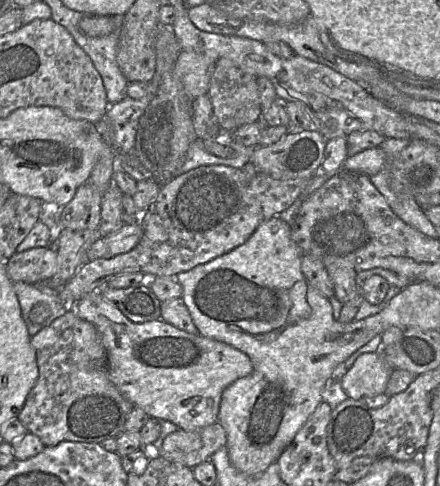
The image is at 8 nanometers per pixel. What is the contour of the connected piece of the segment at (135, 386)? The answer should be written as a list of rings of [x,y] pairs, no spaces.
[[[98,291],[82,297],[74,308],[80,318],[92,323],[99,332],[106,350],[108,374],[118,391],[133,407],[141,408],[150,418],[171,422],[178,429],[194,431],[217,423],[225,388],[253,371],[250,358],[232,346],[187,333],[161,319],[135,323],[109,304]]]

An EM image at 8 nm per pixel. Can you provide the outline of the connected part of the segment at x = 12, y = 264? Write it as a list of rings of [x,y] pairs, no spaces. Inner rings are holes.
[[[53,246],[16,251],[6,259],[6,269],[13,282],[49,282],[57,271],[57,251]]]

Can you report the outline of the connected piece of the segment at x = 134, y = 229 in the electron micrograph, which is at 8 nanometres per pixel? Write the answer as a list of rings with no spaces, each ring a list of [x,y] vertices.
[[[138,222],[124,224],[118,230],[96,240],[87,251],[87,261],[126,253],[139,243],[142,234]]]

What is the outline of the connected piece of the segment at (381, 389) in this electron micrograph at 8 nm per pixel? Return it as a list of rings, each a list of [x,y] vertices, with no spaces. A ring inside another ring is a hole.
[[[365,353],[350,369],[341,367],[340,385],[345,395],[355,400],[384,394],[392,371],[380,353]]]

